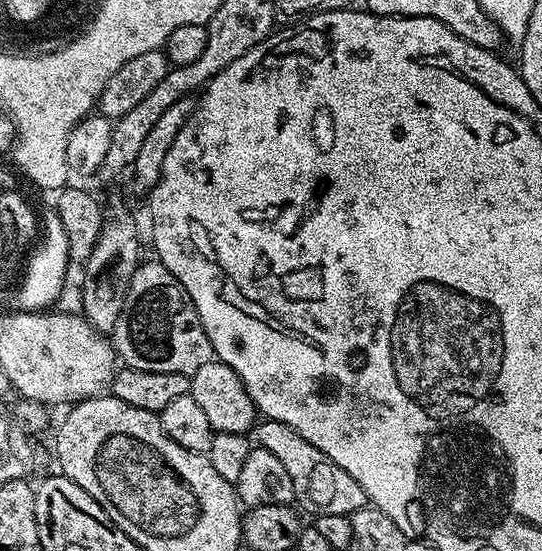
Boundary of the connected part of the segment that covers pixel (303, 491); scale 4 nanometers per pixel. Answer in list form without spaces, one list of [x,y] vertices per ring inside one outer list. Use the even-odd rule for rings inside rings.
[[[263,418],[258,421],[253,436],[258,447],[269,450],[269,454],[273,454],[279,459],[281,466],[285,466],[285,471],[293,481],[294,503],[304,513],[311,512],[312,517],[325,514],[351,517],[355,512],[368,507],[369,501],[365,490],[361,490],[361,486],[357,486],[357,482],[353,482],[353,478],[349,478],[349,474],[345,474],[345,470],[341,470],[341,466],[337,466],[333,458],[325,458],[325,454],[321,454],[321,450],[317,450],[313,442],[305,442],[305,438],[297,434],[297,430],[285,426],[283,422]]]

